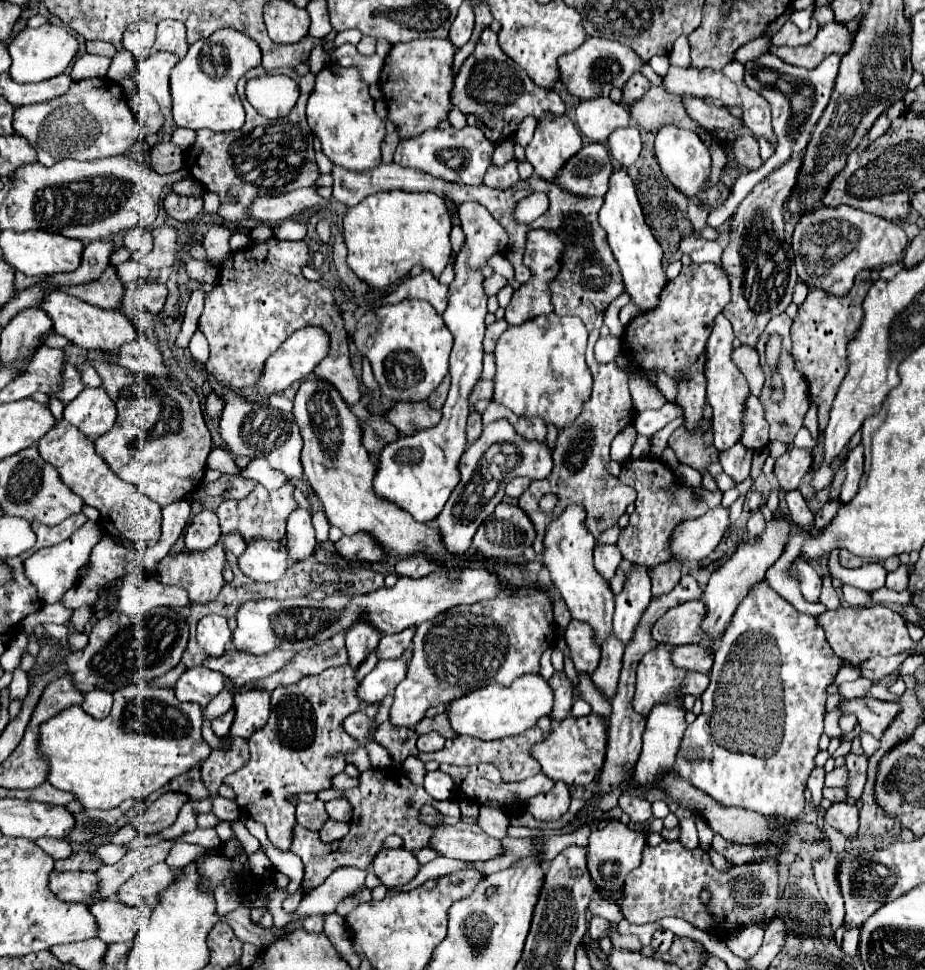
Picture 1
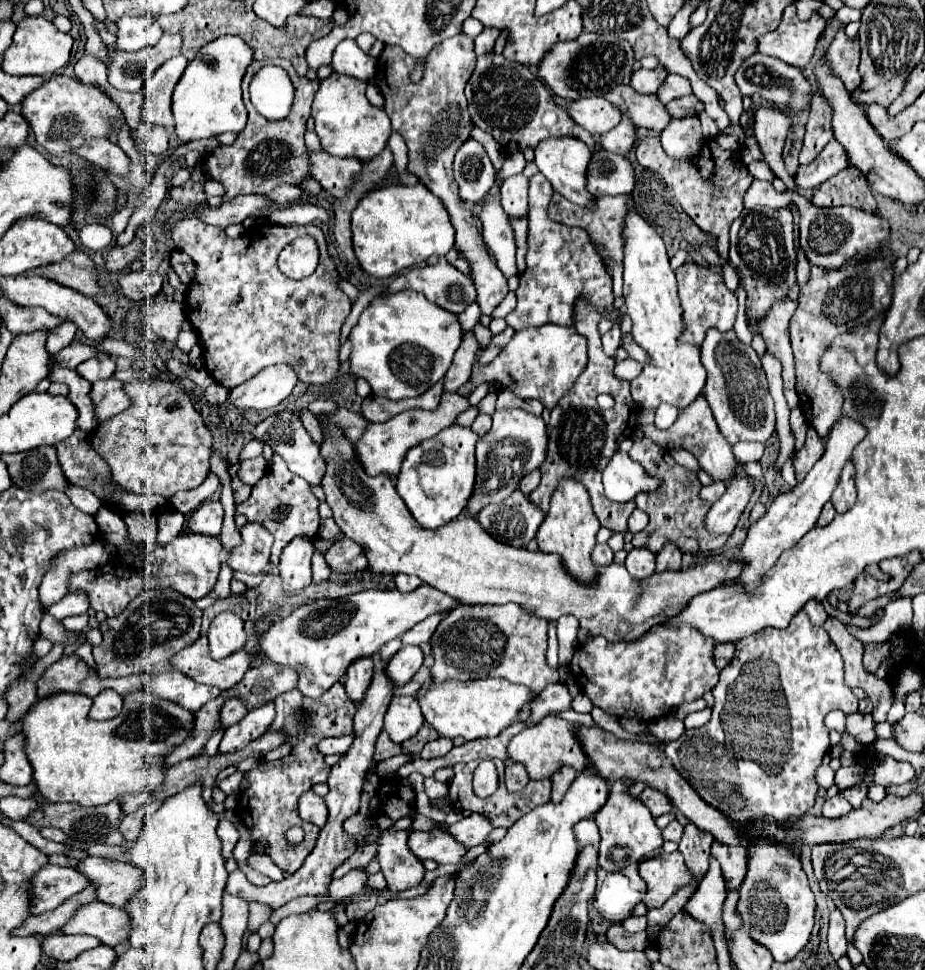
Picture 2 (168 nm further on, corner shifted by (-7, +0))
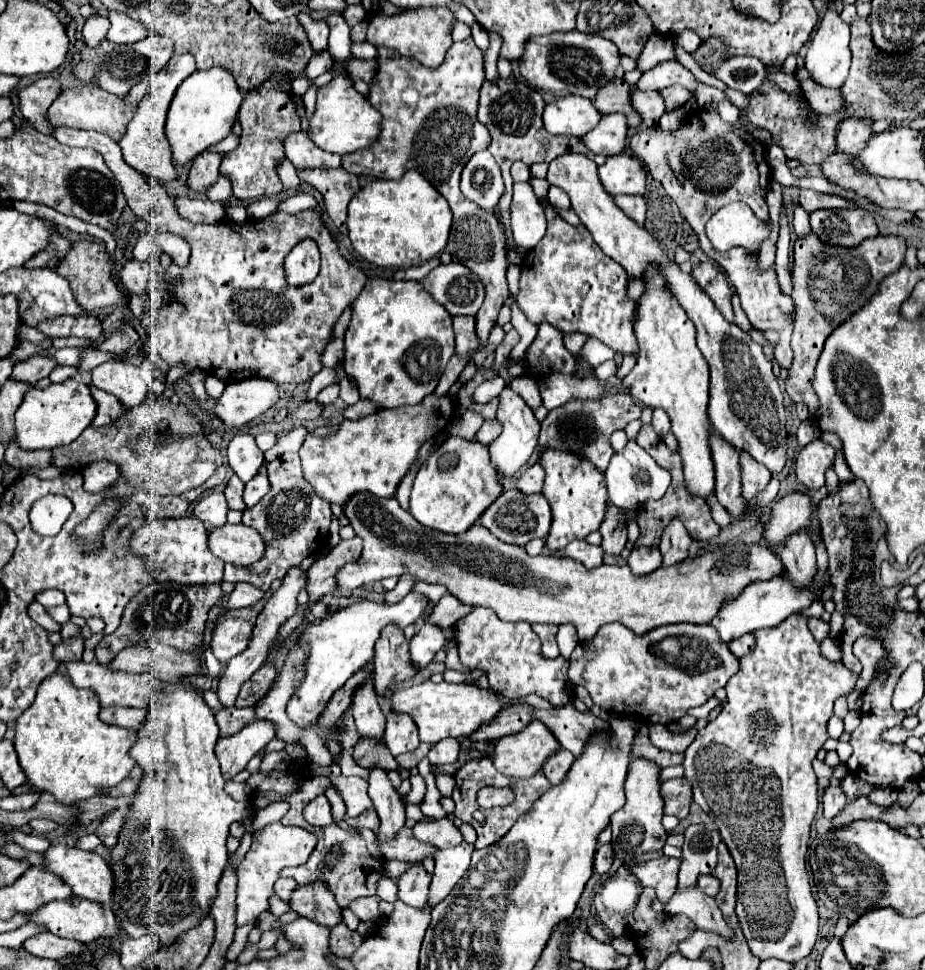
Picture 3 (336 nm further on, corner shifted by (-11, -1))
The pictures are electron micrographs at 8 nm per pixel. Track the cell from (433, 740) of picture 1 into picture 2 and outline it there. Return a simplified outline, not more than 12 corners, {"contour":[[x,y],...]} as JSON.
{"contour":[[435,739],[423,747],[423,759],[447,755],[451,739]]}

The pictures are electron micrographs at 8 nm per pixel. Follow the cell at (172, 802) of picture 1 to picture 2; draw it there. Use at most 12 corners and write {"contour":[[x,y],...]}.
{"contour":[[145,805],[123,815],[117,831],[127,843],[133,843],[141,833]]}

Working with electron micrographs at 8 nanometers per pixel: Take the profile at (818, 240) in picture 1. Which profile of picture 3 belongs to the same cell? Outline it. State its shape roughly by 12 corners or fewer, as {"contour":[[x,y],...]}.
{"contour":[[863,208],[815,210],[821,242],[847,248],[879,236]]}

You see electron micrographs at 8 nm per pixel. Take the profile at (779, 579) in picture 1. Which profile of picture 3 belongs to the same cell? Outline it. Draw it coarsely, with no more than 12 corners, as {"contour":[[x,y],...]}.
{"contour":[[827,636],[821,652],[829,660],[843,658],[841,640]]}

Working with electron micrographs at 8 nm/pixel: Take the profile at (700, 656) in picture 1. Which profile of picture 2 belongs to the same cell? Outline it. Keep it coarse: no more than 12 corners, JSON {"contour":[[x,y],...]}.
{"contour":[[735,643],[715,645],[715,663],[723,669],[735,655]]}

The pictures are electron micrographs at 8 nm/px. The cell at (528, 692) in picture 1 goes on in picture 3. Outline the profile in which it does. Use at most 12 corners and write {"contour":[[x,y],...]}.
{"contour":[[425,680],[391,708],[413,716],[421,742],[471,736],[501,712],[497,692]]}

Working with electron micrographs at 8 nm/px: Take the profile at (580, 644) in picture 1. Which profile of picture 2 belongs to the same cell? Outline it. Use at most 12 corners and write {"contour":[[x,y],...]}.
{"contour":[[661,623],[593,637],[569,669],[593,705],[655,721],[719,681],[715,641]]}

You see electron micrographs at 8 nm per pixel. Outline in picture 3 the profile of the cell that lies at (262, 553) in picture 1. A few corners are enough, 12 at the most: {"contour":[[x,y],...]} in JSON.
{"contour":[[255,528],[211,530],[209,548],[223,562],[247,568],[265,554]]}

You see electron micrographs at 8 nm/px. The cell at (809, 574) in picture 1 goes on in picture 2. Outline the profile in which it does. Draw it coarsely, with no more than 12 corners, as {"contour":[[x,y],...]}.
{"contour":[[807,603],[803,611],[813,625],[823,625],[827,613],[821,603]]}

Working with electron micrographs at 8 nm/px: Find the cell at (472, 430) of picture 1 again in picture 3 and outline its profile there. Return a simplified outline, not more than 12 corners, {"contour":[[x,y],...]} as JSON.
{"contour":[[485,420],[477,432],[481,444],[493,442],[501,434],[497,420]]}

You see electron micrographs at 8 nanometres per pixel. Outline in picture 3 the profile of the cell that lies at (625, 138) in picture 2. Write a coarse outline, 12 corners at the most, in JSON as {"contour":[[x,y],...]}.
{"contour":[[605,114],[583,136],[589,150],[621,154],[627,140],[627,116]]}

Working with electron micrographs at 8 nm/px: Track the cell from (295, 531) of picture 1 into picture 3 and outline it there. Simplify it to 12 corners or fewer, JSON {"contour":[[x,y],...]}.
{"contour":[[289,568],[257,616],[249,648],[229,660],[219,700],[233,706],[241,684],[265,664],[277,628],[297,612],[305,570]]}

